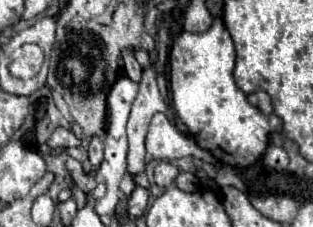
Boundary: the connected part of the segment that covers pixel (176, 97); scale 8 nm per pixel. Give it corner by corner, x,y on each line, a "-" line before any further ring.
214,16
212,26
206,32
182,32
170,50
170,92
172,108
186,124
190,136
206,150
210,150
220,162
246,168
252,166
264,154
268,136
282,130
282,122
276,114
262,114
254,108
244,92
234,84
234,40
222,18

